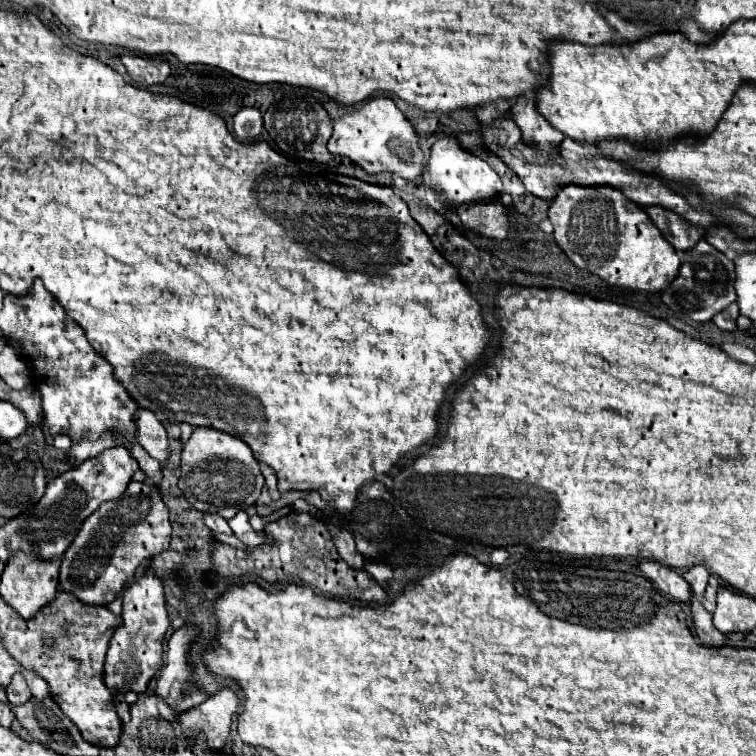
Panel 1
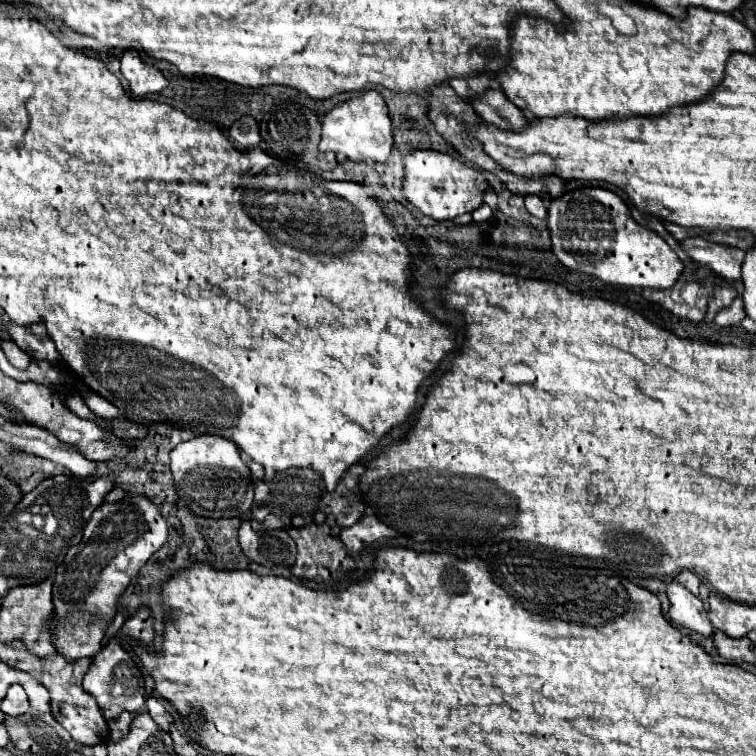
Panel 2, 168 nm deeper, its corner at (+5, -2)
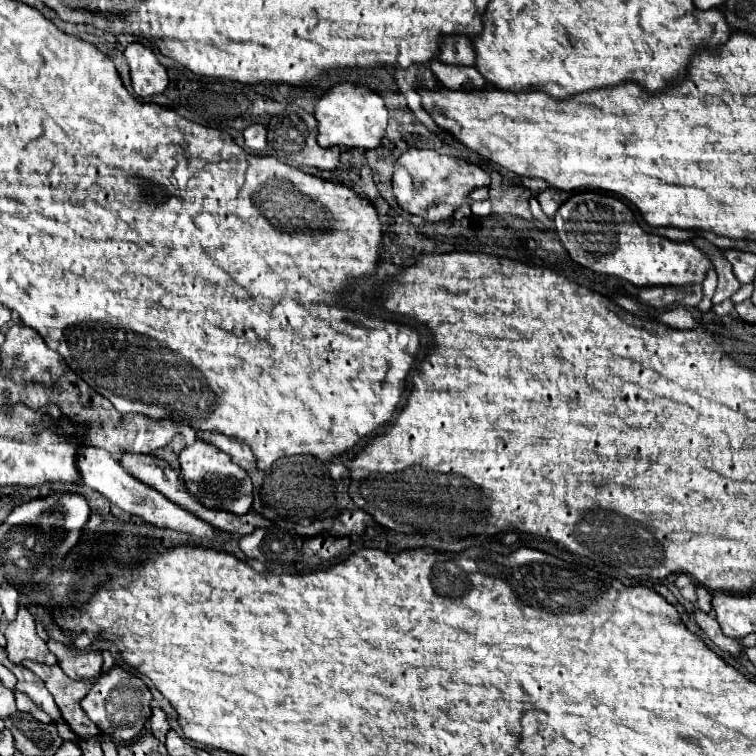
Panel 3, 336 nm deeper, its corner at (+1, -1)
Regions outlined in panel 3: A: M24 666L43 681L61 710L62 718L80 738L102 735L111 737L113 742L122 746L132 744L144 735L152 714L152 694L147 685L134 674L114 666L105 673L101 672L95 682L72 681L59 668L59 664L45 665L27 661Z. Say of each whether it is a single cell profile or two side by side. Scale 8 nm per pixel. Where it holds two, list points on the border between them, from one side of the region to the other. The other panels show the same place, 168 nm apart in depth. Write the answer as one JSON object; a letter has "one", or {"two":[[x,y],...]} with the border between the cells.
{"A":{"two":[[92,682],[88,693],[79,704],[101,734]]}}

